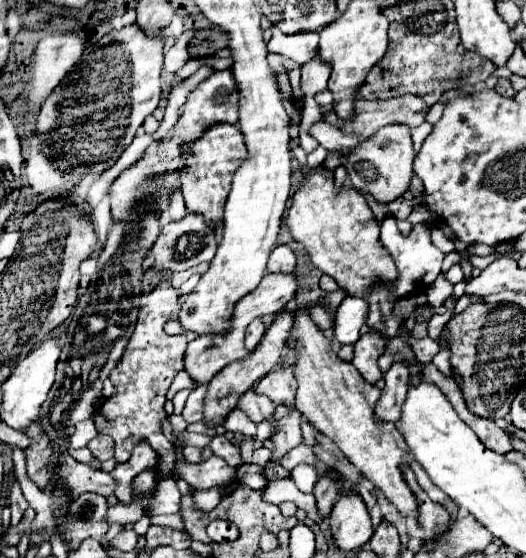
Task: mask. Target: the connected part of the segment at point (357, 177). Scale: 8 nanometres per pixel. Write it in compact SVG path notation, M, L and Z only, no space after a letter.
M321 119L309 127L309 135L317 139L321 147L325 147L331 153L341 153L347 159L343 161L347 175L357 191L367 191L375 197L379 203L391 203L393 199L401 197L411 183L411 173L413 173L413 143L411 143L411 133L407 125L387 125L369 139L361 139L359 135L345 133L343 123L337 121L327 121Z

